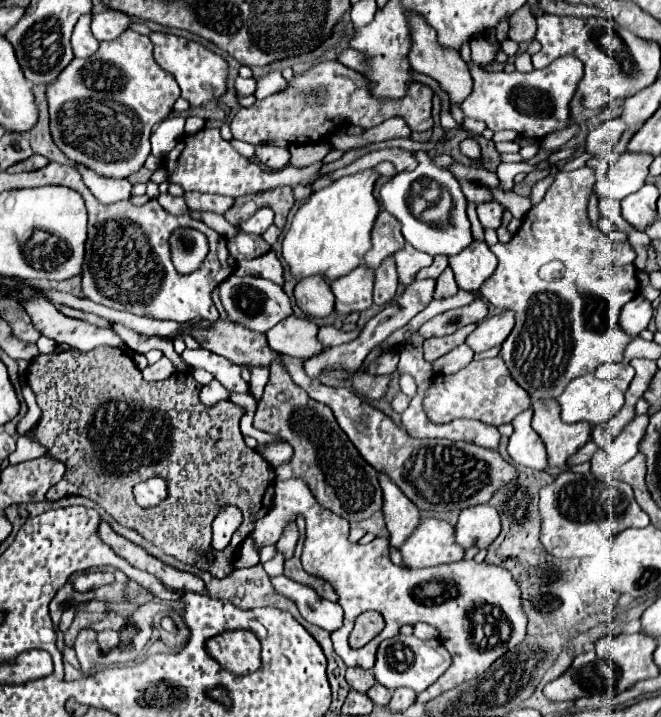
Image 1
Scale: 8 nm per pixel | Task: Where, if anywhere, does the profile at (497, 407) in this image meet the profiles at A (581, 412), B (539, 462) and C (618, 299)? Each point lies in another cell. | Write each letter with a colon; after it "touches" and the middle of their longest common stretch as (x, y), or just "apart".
A: apart
B: touches (519, 413)
C: touches (514, 379)

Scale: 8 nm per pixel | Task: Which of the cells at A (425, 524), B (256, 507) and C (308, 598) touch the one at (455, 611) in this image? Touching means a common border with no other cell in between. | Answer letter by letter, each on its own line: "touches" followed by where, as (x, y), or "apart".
A: touches (431, 565)
B: touches (273, 496)
C: touches (342, 617)

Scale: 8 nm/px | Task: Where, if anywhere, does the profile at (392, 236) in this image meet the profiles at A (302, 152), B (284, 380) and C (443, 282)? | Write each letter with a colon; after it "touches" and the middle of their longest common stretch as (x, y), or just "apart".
A: apart
B: apart
C: apart

